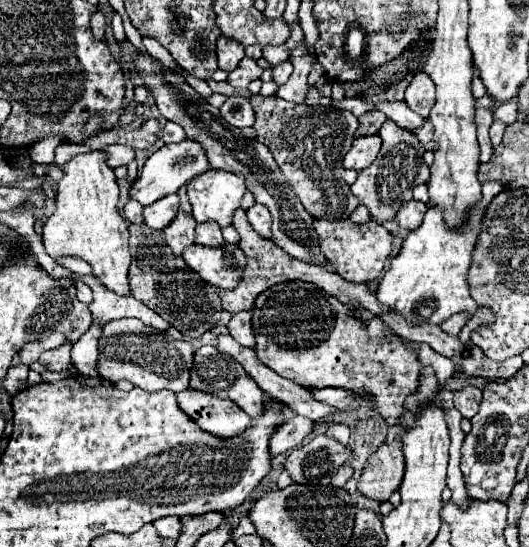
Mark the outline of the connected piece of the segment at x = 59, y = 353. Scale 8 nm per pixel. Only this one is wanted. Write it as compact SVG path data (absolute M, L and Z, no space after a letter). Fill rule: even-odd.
M66 341L66 343L62 343L62 347L44 351L38 361L44 365L44 369L50 369L50 371L70 371L72 369L70 347L72 347L72 343Z

